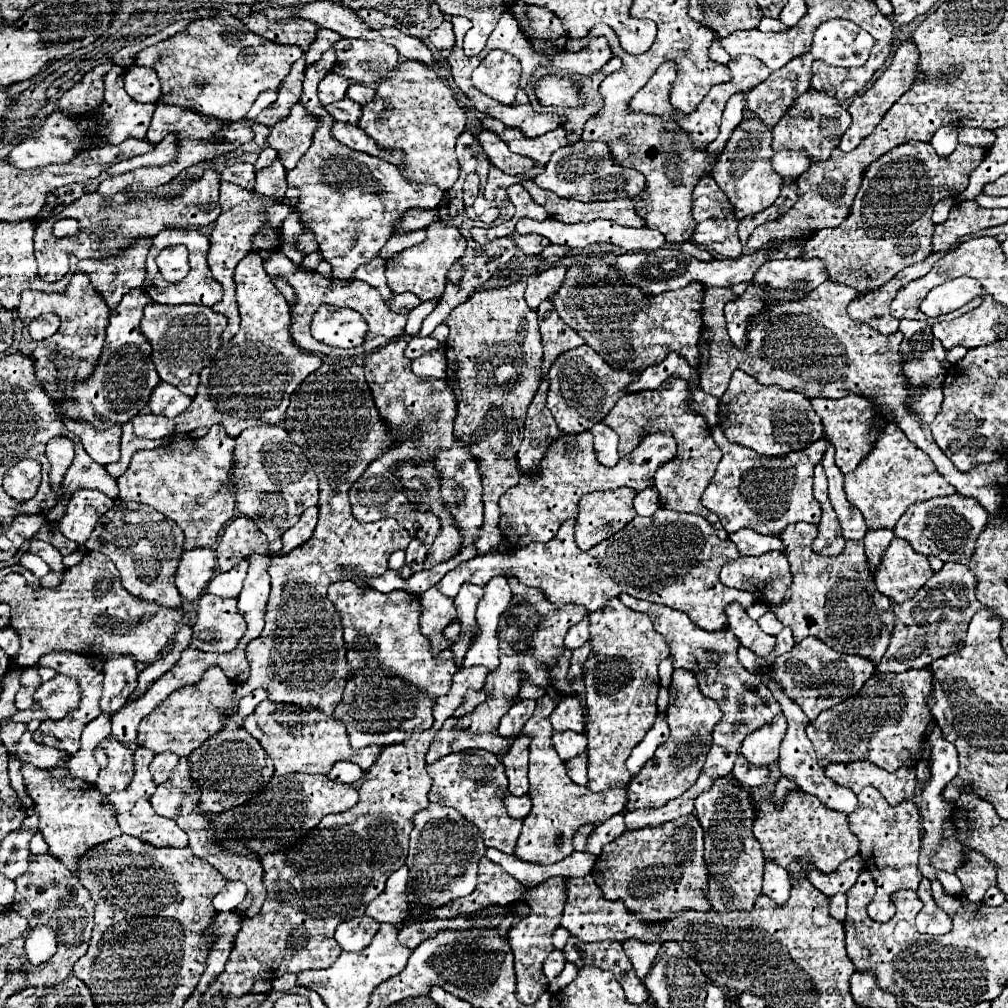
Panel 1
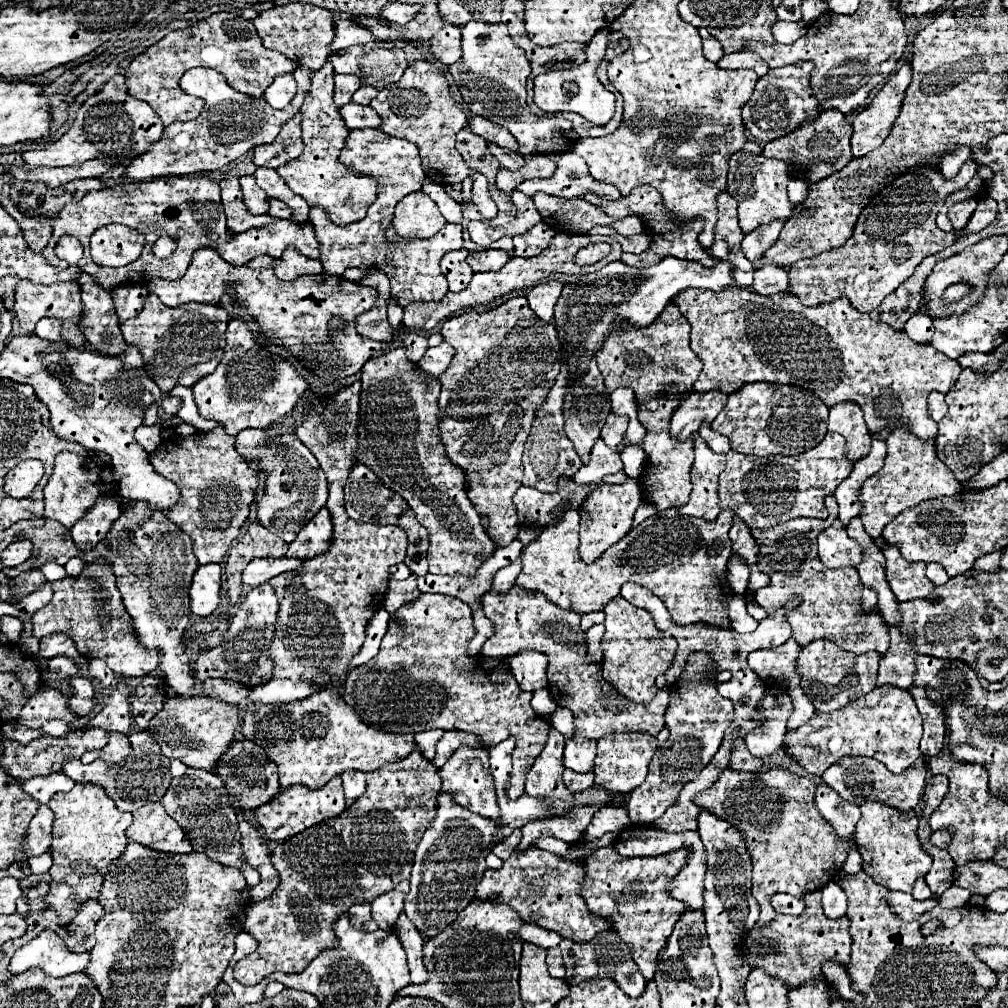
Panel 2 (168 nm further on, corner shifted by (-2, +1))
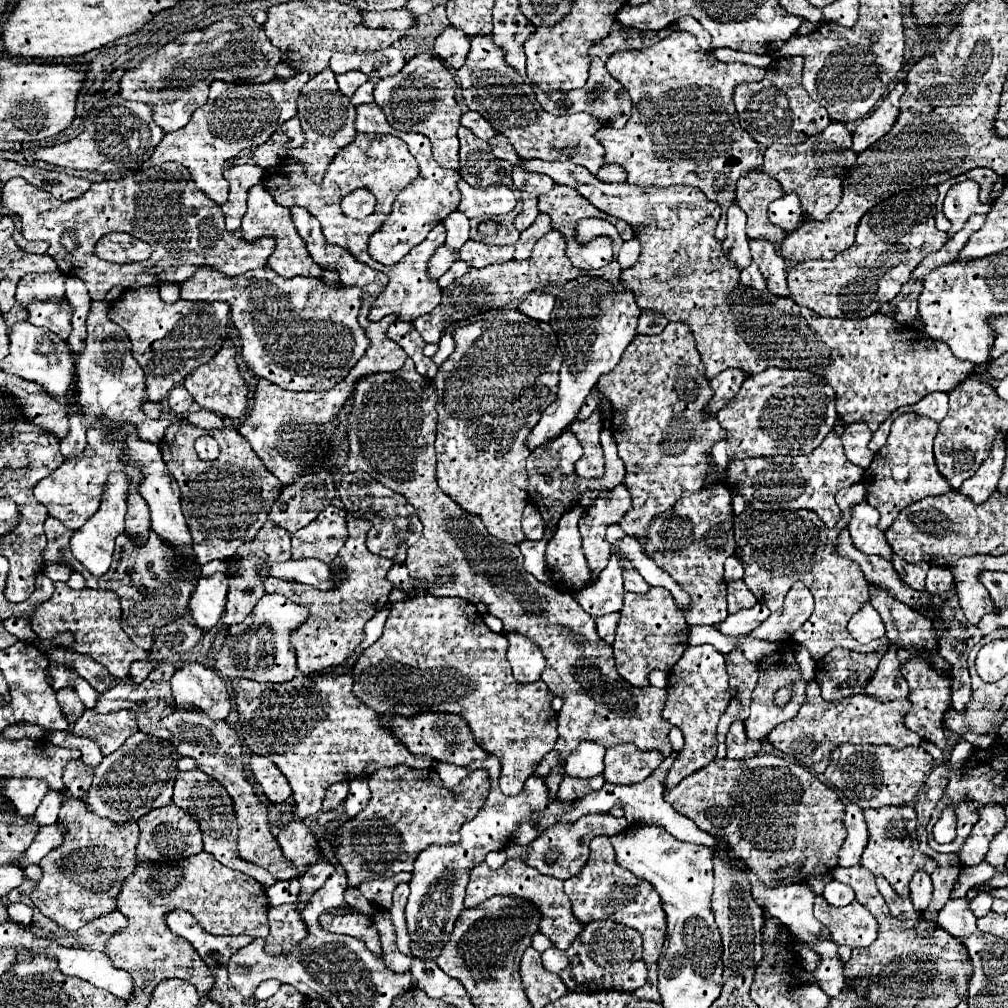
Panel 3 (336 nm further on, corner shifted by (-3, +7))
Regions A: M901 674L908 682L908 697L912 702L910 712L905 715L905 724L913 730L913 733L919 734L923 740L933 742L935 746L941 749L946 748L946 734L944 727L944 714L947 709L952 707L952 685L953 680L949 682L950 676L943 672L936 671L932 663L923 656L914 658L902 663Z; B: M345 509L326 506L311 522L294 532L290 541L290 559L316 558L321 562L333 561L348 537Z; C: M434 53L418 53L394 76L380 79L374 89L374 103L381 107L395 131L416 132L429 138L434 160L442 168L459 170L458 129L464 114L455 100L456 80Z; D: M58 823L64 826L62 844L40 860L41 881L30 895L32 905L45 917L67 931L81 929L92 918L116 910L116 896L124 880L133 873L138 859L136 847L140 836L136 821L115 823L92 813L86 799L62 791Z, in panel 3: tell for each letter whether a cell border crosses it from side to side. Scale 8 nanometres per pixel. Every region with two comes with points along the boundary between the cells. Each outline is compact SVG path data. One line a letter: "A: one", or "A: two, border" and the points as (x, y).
A: one
B: one
C: one
D: one

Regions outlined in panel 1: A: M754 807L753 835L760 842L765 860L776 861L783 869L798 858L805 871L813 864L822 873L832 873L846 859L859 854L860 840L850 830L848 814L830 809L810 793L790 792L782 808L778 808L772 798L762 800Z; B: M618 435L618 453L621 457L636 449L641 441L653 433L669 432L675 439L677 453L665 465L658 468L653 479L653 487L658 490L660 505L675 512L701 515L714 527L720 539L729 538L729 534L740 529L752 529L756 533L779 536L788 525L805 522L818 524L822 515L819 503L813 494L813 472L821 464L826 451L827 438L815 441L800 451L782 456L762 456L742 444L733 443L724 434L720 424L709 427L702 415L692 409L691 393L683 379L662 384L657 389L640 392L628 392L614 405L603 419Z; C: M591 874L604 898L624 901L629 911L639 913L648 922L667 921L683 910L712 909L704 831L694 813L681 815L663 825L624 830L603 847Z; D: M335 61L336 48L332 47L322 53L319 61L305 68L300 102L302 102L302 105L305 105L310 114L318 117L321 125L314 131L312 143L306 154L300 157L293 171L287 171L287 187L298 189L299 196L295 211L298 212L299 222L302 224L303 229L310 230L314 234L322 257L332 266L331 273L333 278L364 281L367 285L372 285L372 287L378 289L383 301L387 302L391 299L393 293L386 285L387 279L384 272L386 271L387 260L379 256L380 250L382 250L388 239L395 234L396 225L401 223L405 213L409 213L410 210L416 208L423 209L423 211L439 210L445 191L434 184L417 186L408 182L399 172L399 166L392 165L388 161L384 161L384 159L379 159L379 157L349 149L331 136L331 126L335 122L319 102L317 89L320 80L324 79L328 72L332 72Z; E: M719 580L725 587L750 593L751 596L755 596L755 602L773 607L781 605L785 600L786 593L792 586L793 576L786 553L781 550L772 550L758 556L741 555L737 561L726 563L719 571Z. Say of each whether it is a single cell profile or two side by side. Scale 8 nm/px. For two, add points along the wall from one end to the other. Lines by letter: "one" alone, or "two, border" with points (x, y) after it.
A: one
B: two, border (711, 427), (711, 437), (722, 454), (700, 501), (719, 518), (721, 526), (729, 533)
C: one
D: two, border (379, 256), (362, 264), (353, 274), (354, 278)
E: one

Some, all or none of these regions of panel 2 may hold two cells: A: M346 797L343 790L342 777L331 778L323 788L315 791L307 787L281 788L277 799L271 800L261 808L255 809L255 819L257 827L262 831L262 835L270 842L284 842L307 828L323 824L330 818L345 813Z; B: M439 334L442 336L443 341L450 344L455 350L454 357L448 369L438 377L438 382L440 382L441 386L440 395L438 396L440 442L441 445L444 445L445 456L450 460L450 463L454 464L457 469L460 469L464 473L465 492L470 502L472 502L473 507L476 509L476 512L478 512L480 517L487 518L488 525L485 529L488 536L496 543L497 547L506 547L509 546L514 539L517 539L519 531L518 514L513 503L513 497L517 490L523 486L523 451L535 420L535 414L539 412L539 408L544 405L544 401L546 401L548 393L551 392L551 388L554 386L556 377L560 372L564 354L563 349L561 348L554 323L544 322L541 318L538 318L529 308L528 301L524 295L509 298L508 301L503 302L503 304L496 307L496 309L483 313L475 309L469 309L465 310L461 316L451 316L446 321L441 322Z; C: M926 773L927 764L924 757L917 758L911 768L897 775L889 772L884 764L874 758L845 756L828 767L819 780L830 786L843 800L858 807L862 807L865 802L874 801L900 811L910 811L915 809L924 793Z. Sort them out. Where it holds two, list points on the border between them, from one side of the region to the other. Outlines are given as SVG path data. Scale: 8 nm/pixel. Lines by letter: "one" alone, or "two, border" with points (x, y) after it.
A: one
B: one
C: one

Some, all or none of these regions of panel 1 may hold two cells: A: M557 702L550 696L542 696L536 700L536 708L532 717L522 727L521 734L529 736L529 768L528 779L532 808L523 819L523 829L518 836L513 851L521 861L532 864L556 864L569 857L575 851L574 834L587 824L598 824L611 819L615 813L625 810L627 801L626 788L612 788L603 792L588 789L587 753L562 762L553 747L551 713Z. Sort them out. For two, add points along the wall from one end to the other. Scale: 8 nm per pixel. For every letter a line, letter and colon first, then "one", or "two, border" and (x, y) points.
A: two, border (565, 762), (566, 774), (578, 784), (586, 786)

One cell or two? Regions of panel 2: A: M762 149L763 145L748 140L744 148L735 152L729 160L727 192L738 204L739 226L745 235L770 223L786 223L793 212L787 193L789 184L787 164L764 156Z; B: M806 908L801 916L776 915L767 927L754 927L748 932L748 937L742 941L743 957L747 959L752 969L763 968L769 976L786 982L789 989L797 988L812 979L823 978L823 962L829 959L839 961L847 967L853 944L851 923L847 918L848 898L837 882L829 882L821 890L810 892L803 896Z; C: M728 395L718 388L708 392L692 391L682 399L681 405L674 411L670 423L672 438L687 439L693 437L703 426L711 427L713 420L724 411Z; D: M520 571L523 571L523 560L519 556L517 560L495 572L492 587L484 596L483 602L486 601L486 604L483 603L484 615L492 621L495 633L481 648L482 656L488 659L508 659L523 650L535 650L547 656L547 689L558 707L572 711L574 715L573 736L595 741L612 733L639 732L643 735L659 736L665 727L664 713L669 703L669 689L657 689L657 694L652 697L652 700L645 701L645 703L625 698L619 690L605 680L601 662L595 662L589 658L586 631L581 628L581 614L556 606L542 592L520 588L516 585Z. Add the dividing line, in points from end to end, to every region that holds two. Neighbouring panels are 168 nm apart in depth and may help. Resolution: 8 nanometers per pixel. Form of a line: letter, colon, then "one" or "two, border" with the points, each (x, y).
A: one
B: two, border (821, 890), (820, 902), (823, 913), (831, 918), (846, 915)
C: one
D: two, border (515, 585), (504, 592), (490, 589)

